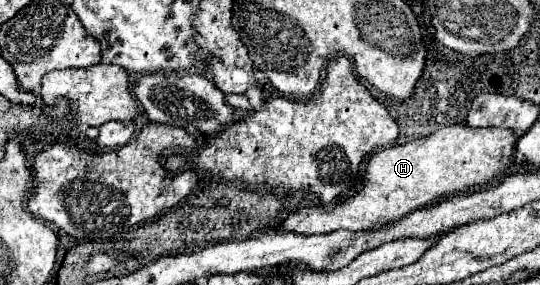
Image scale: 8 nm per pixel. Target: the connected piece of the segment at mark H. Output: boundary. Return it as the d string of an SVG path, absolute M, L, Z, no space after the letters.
M446 126L434 134L412 140L408 144L384 148L374 152L364 172L364 186L338 202L336 206L306 206L288 214L276 226L280 232L294 232L302 236L328 234L340 228L358 232L382 228L408 212L426 208L442 196L466 192L472 186L486 184L512 164L516 136L504 128L470 128Z

